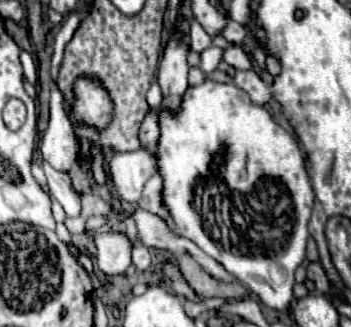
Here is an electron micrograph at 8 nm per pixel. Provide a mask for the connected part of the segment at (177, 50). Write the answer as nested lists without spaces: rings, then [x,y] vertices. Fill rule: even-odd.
[[[174,28],[174,34],[166,44],[158,66],[158,84],[162,86],[164,94],[162,106],[170,108],[172,112],[178,110],[180,98],[188,88],[188,52],[188,44],[184,42],[182,34],[178,34],[178,30]]]

